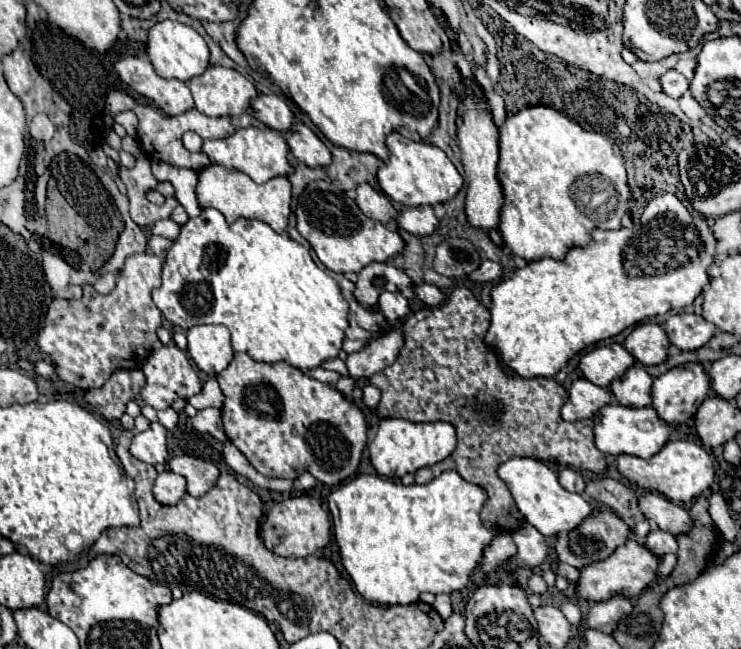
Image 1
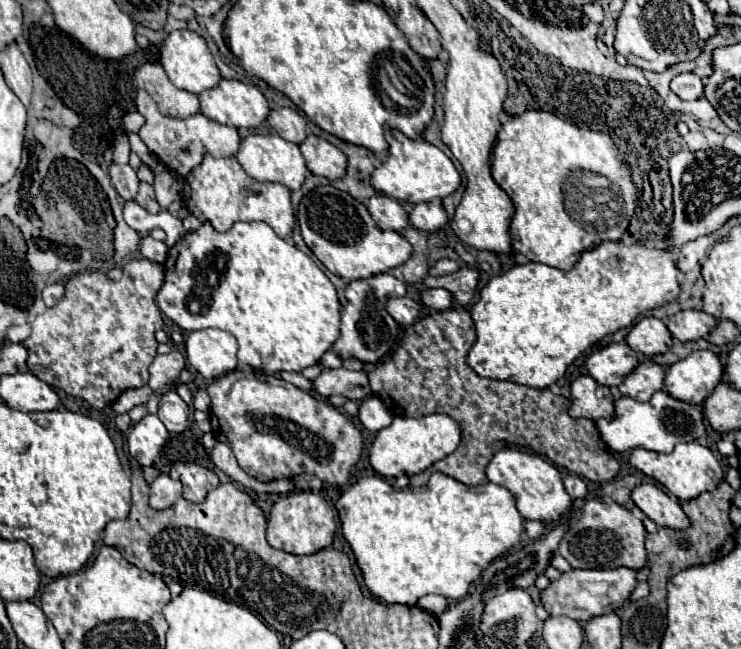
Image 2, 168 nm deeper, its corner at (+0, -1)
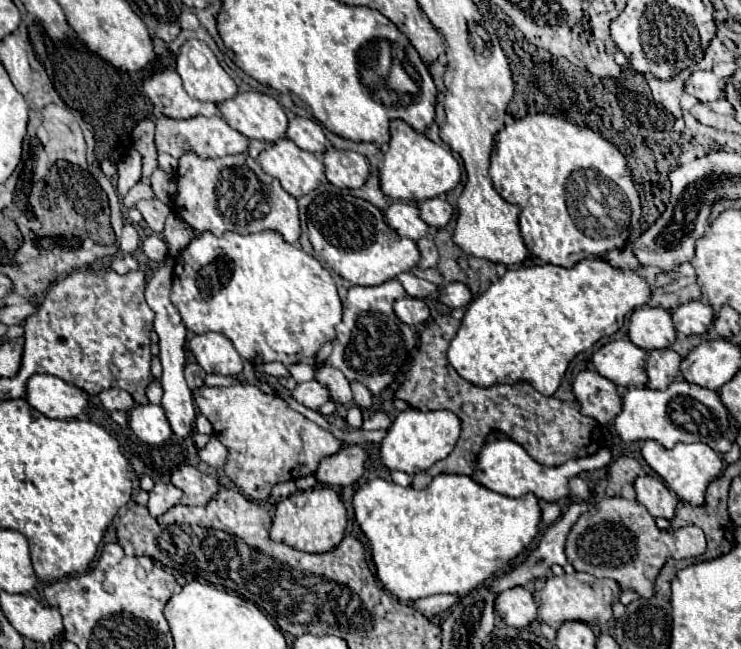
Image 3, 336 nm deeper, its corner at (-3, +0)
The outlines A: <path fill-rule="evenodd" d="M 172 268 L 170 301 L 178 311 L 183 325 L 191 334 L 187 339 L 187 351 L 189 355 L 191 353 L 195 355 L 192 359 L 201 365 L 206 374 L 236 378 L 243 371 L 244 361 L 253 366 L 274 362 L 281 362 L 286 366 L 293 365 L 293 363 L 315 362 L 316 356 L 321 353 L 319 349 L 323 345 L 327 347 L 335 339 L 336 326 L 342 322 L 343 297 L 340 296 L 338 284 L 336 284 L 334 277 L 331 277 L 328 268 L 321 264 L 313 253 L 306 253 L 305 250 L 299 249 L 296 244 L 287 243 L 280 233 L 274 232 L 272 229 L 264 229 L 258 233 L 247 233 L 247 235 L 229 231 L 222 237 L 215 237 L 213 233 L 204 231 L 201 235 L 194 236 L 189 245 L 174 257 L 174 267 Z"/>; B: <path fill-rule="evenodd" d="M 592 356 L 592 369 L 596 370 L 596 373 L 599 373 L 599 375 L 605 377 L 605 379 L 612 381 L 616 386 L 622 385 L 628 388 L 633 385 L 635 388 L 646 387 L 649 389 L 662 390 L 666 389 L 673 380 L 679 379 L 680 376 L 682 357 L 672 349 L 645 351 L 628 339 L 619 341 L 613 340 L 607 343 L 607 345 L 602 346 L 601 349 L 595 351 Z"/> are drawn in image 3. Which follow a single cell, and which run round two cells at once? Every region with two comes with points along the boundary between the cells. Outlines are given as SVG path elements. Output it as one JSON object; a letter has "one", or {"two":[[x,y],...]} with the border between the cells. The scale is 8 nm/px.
{"A":{"two":[[191,334],[209,331],[222,332],[244,360]]},"B":{"two":[[648,351],[645,359],[647,378],[645,386]]}}

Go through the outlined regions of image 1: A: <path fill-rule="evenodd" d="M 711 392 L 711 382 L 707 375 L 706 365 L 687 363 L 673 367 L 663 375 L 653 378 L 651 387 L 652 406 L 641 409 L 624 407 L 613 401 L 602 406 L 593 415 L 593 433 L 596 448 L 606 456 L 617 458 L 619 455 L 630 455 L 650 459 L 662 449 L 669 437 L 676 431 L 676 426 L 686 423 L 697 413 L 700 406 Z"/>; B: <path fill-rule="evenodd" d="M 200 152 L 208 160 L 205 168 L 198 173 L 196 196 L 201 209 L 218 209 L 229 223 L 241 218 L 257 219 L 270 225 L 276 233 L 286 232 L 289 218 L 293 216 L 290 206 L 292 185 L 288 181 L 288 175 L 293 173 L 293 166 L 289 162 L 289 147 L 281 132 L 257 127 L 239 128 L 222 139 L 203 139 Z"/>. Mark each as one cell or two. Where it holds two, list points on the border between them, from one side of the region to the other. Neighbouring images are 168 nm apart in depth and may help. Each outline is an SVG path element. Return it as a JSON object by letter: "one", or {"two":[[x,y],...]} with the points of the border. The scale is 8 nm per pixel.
{"A":{"two":[[652,406],[655,413],[662,420],[675,427]]},"B":{"two":[[208,164],[219,164],[230,170],[243,172],[259,183],[279,174],[287,176]]}}

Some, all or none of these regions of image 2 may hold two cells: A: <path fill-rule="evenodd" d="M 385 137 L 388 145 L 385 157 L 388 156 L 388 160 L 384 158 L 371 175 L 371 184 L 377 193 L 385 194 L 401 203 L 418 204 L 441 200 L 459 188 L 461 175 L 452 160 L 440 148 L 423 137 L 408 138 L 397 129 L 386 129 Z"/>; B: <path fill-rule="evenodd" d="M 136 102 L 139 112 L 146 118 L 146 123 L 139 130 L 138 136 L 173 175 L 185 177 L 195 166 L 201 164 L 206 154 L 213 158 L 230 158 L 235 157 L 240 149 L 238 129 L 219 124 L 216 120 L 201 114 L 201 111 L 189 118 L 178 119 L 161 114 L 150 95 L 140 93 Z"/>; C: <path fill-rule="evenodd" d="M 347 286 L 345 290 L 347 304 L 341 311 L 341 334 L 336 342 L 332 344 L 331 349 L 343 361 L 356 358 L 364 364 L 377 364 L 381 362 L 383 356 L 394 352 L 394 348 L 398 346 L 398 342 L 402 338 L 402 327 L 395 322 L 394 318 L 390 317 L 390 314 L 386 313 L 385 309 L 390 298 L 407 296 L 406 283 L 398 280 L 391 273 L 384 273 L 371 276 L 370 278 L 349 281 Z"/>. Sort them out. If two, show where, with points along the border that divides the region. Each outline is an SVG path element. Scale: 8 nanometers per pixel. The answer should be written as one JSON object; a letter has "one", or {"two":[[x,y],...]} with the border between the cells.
{"A":"one","B":"one","C":"one"}

